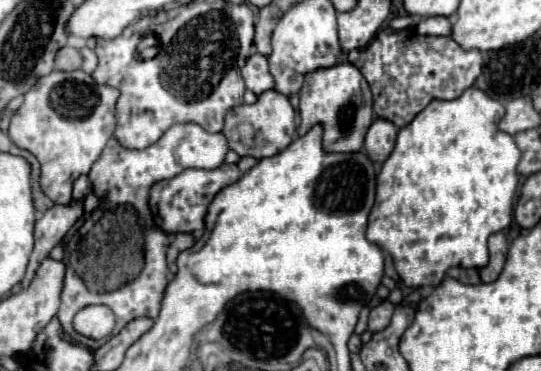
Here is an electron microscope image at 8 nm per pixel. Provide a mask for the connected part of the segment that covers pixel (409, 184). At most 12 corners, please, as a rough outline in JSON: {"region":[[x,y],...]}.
{"region":[[476,87],[400,129],[366,239],[408,287],[482,269],[520,161]]}

